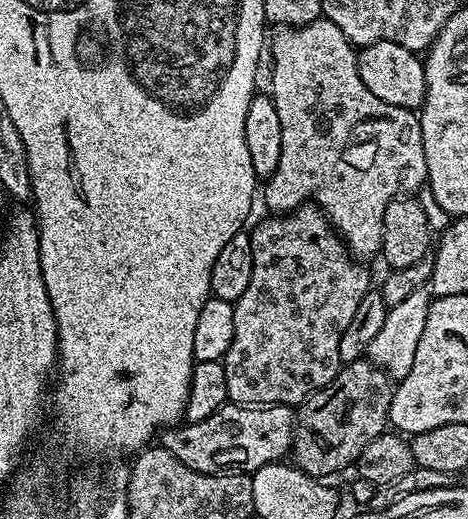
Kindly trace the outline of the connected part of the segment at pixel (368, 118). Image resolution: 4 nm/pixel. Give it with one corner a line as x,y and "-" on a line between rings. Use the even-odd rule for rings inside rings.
320,18
309,25
301,28
285,27
274,32
275,40
269,43
269,59
271,55
271,88
269,94
272,101
277,105
277,117
281,121
281,161
277,161
277,169
262,184
261,199
267,202
268,212
286,213
294,211
297,207
314,204
326,215
327,220
335,228
347,245
352,256
367,261
370,255
378,256
381,252
381,241
383,240
383,222
385,221
385,209
394,199
400,198
404,193
415,193
427,182
427,166
425,165
425,145
421,137
421,125
419,116
414,110
407,107
389,105
381,101
381,97
373,97
369,89
365,89
365,81
359,76
359,64
357,62
357,51
348,40
339,34
339,27
333,25
333,21

